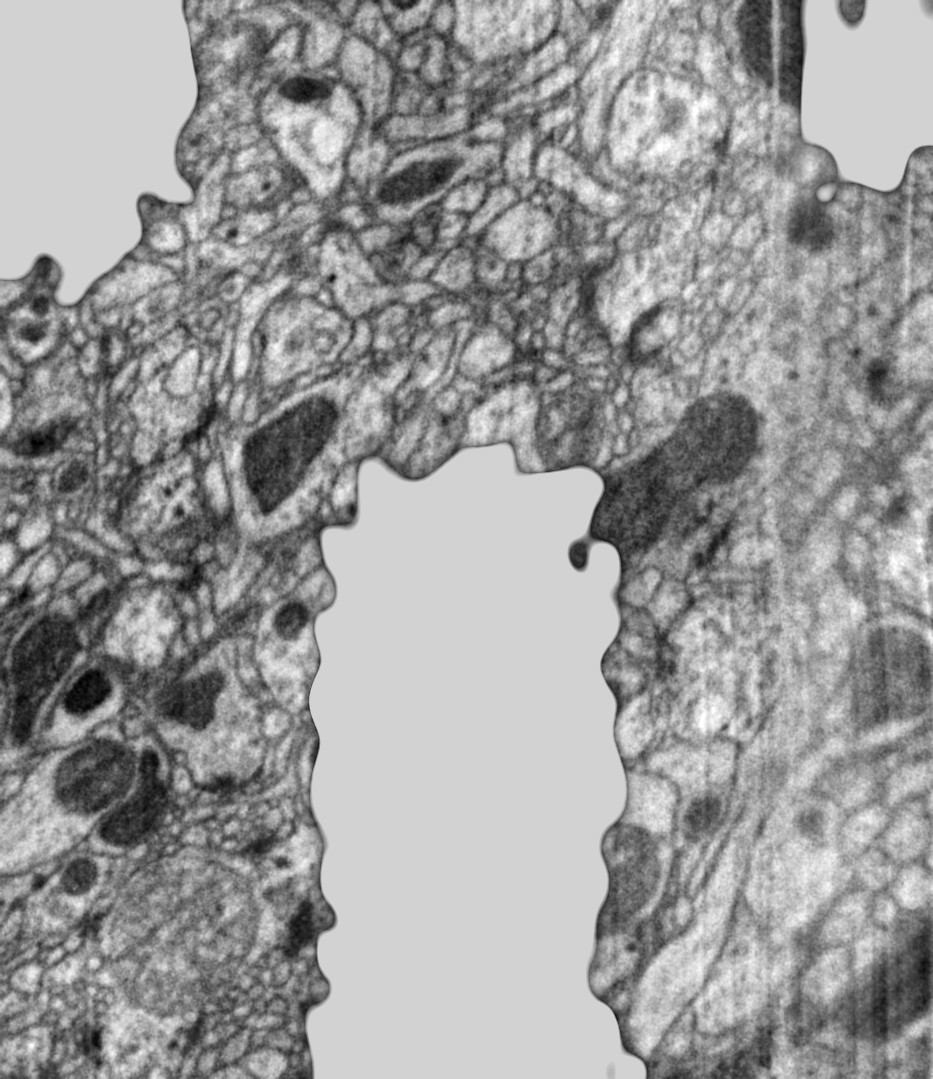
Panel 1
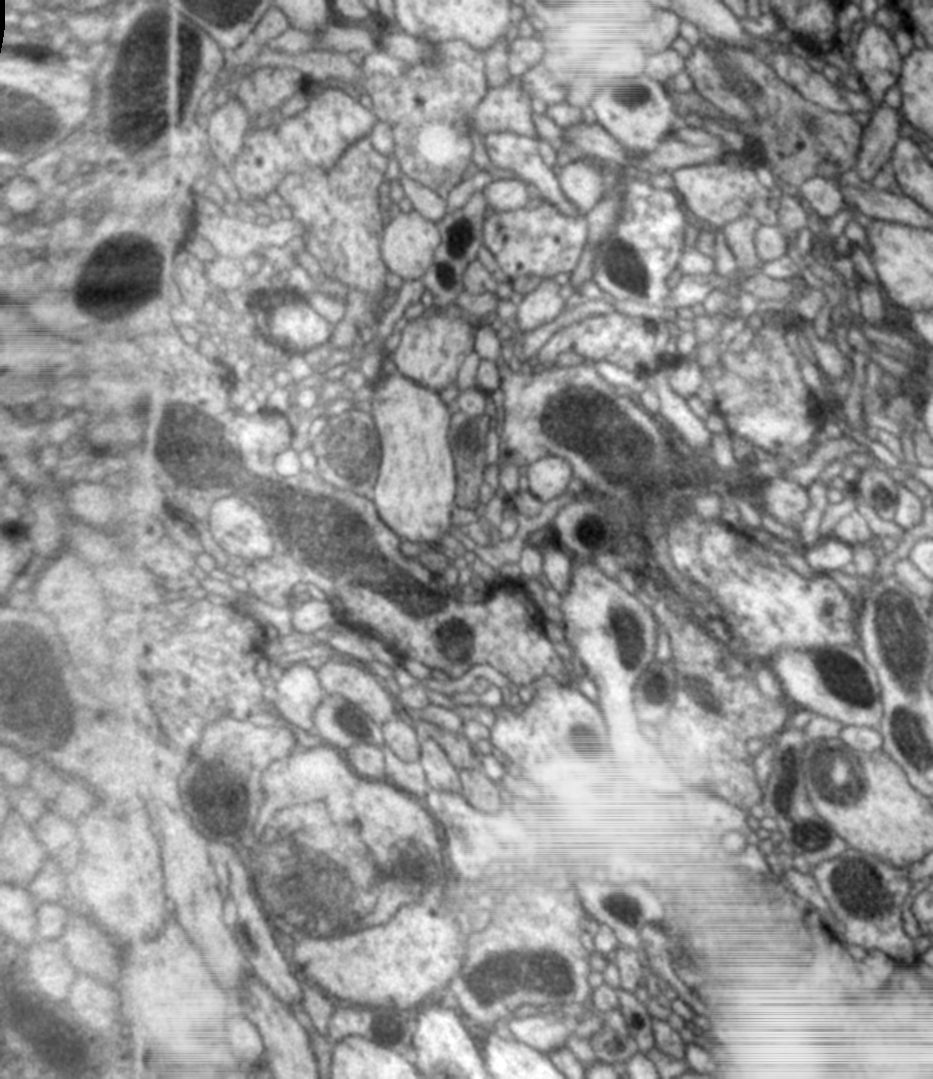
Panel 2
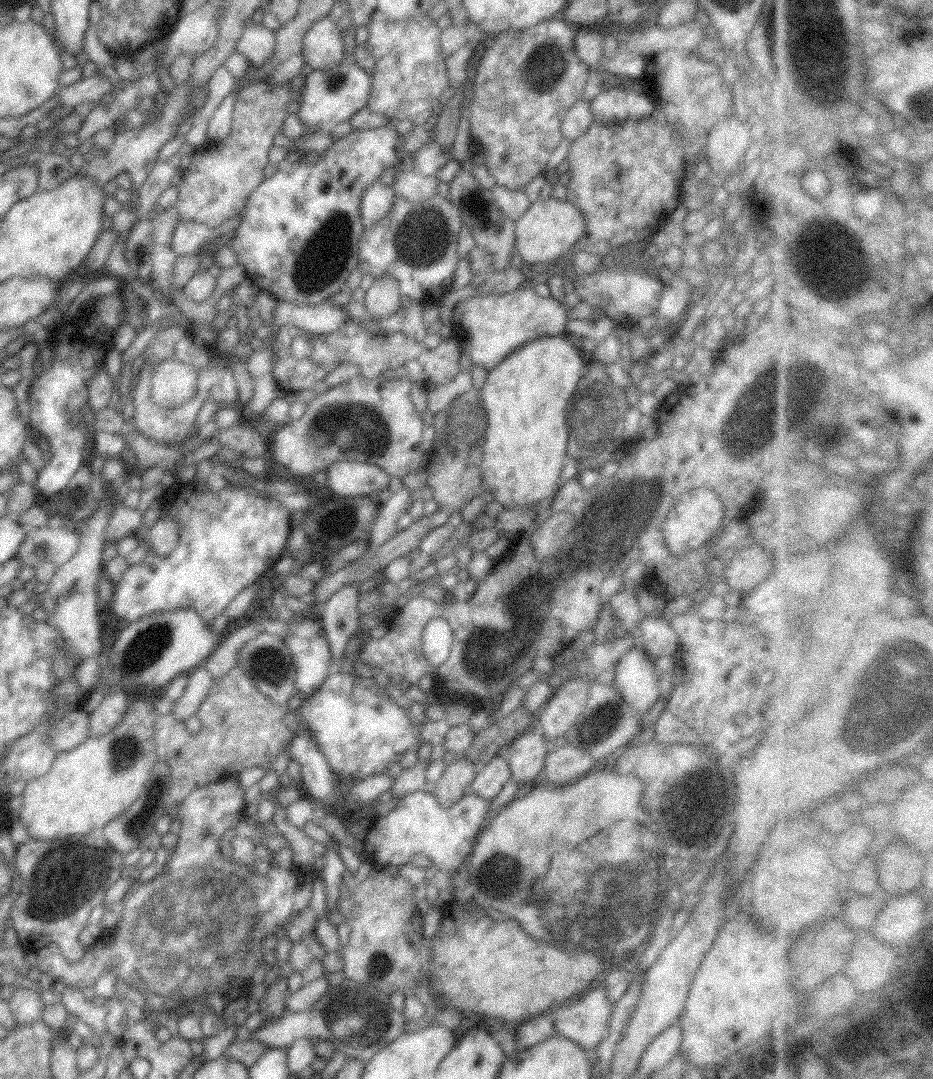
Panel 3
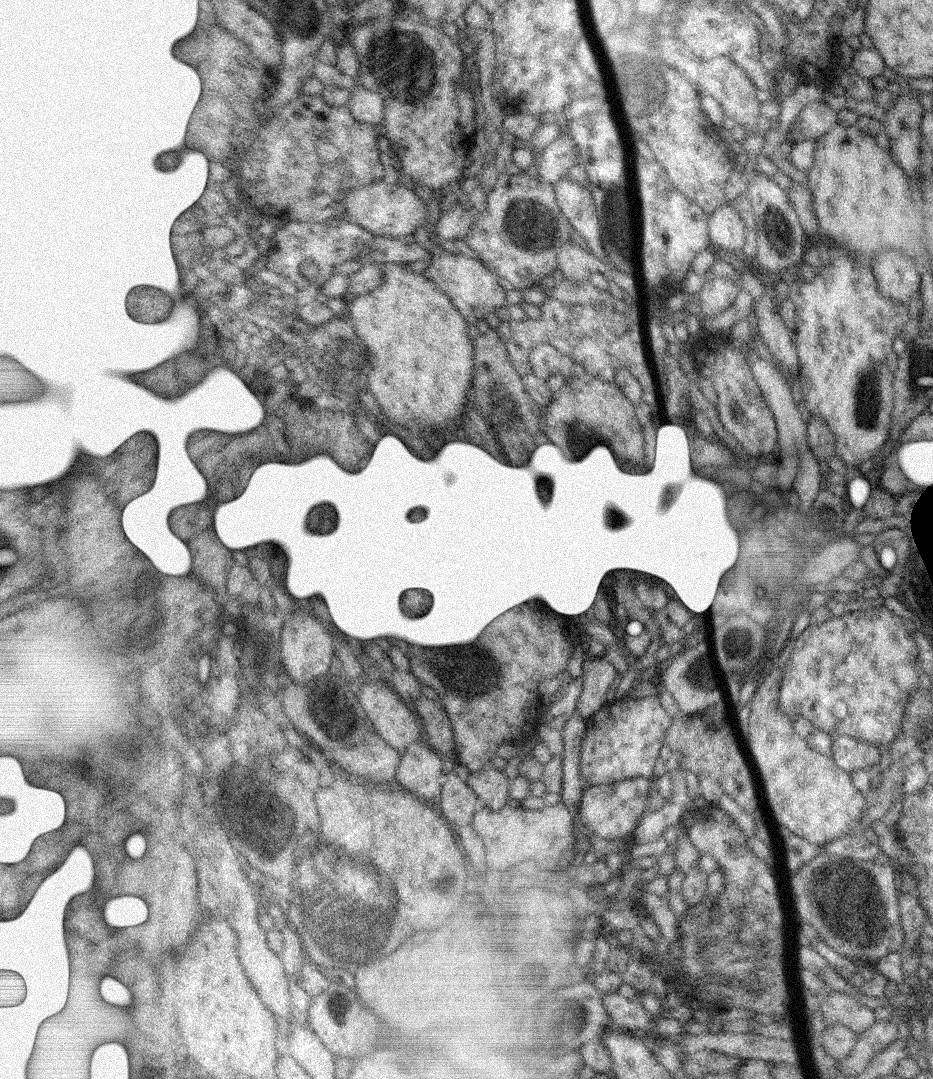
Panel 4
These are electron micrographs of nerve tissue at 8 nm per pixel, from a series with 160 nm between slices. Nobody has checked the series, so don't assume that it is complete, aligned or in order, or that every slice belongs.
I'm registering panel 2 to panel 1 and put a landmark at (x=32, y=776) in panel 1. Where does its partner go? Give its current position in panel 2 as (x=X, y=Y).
(x=914, y=784)

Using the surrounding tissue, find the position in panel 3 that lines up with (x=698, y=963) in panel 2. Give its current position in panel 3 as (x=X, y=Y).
(x=229, y=952)

